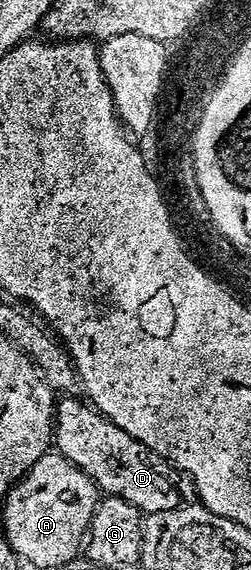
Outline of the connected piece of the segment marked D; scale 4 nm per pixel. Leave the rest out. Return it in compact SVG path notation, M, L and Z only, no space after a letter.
M62 397L55 402L52 443L58 454L84 472L103 496L120 497L146 515L183 506L184 479L180 472L81 398Z

